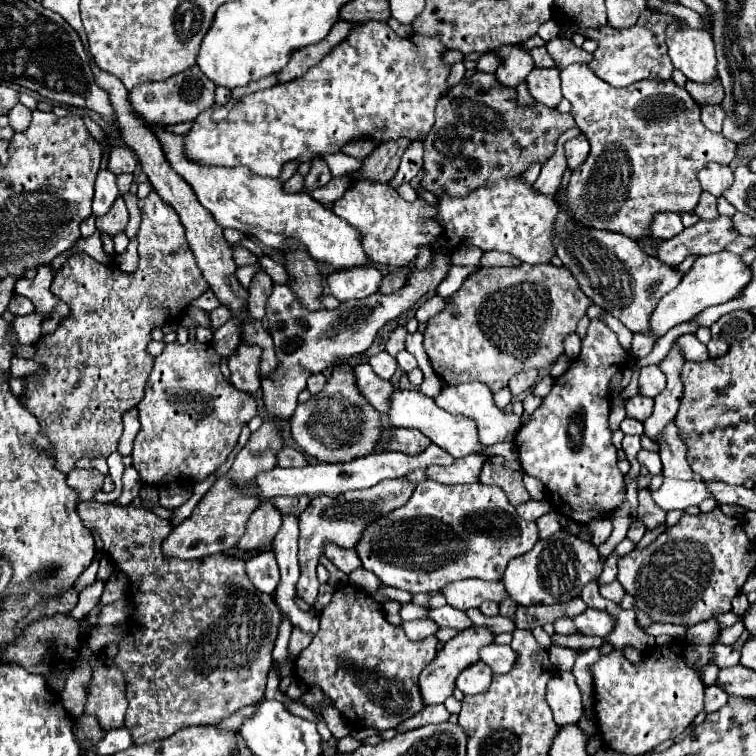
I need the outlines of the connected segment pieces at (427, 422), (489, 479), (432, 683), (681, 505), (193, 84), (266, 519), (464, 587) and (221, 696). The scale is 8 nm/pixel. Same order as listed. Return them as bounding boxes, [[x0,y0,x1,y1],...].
[[386,388,482,458],[478,456,530,504],[418,628,494,706],[652,480,710,512],[128,66,216,126],[236,502,282,552],[444,580,506,610],[78,502,280,744]]

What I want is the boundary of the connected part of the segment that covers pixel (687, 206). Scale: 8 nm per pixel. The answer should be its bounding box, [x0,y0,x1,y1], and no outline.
[560,63,736,240]

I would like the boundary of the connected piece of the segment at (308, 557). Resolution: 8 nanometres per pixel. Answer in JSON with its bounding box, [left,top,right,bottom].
[296,478,416,606]

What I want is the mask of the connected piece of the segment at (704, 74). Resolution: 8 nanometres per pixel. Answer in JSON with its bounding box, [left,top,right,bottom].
[666,22,718,82]

